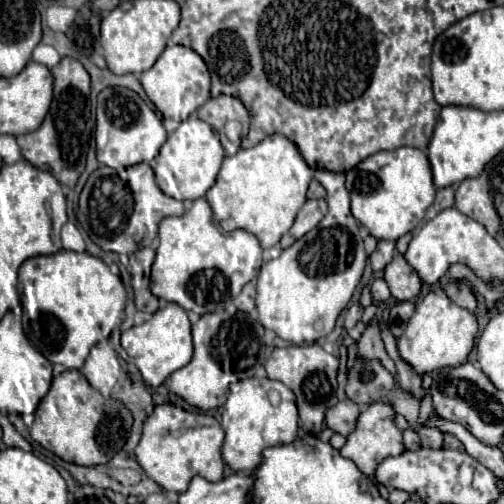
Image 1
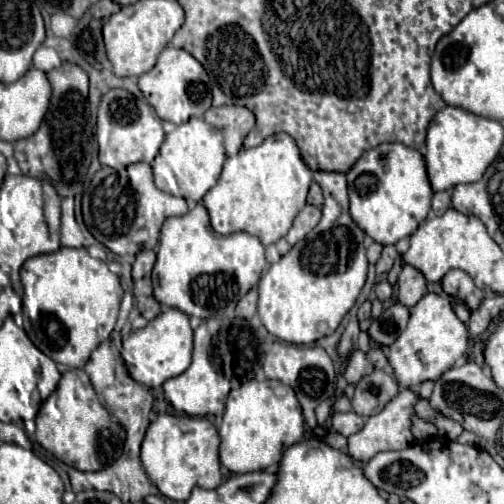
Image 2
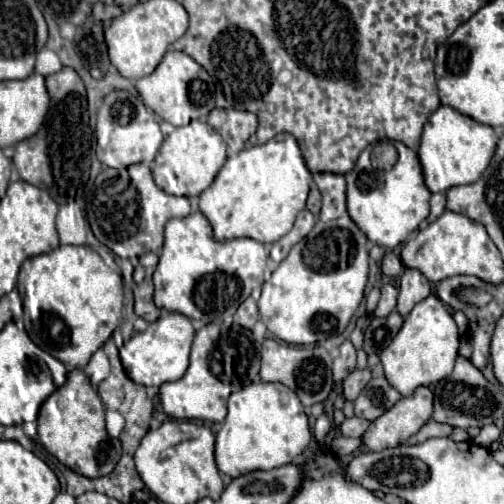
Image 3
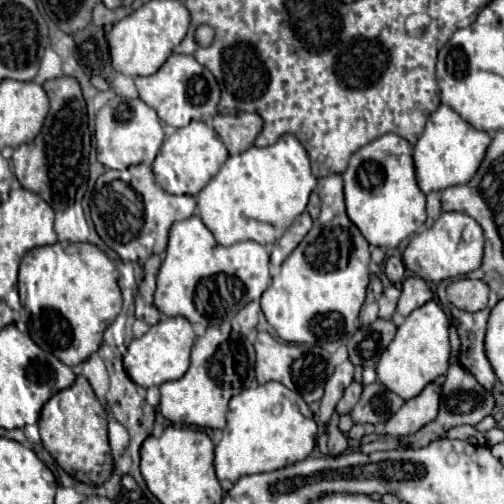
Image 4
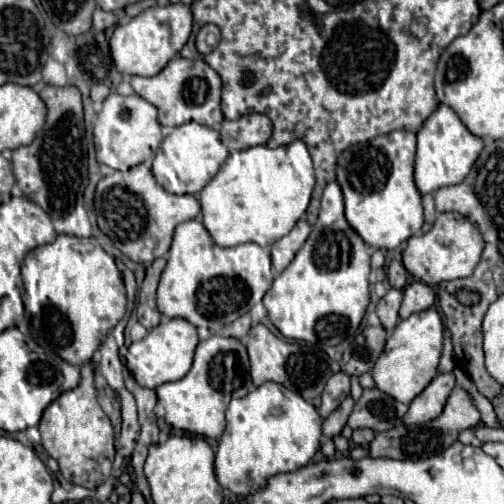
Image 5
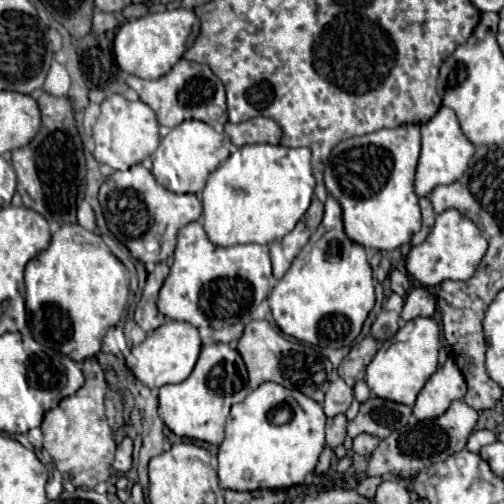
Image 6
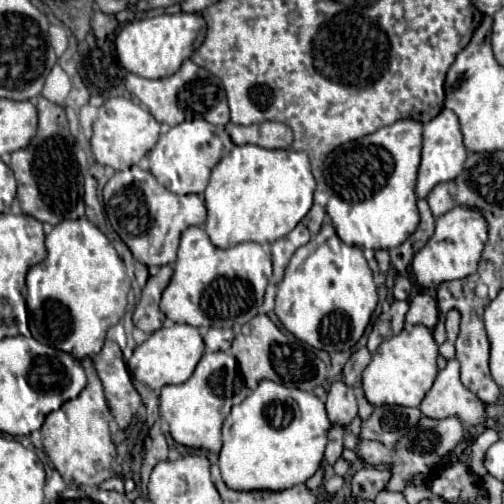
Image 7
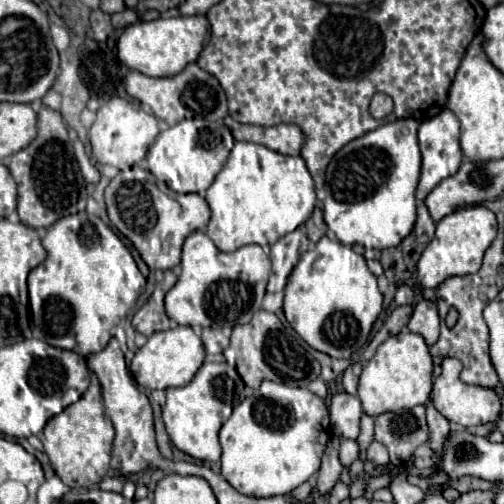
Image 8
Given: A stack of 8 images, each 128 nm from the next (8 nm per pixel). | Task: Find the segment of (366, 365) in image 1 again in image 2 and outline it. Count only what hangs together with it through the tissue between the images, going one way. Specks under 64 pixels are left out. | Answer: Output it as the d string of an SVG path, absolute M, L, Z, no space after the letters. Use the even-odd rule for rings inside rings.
M374 370L358 380L354 386L352 410L364 418L380 412L386 402L398 394L398 382L384 370Z

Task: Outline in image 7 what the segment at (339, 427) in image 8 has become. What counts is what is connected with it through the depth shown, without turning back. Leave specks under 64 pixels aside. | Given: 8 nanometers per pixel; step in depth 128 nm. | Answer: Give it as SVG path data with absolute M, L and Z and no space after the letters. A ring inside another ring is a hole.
M342 380L330 386L328 398L326 398L326 412L332 424L342 424L342 426L348 426L350 420L358 414L354 390L348 388Z

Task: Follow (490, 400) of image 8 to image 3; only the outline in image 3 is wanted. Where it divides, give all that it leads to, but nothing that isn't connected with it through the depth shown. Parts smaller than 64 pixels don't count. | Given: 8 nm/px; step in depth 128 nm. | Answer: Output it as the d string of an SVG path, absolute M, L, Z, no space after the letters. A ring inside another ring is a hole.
M426 386L416 388L412 396L400 398L384 416L370 422L368 432L360 438L362 444L372 452L400 446L432 418L432 400L434 396Z

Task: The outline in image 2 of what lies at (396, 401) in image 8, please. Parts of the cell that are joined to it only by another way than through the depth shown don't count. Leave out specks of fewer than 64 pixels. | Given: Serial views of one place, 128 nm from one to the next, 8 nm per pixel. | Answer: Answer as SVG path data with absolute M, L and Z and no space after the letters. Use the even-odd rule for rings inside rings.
M426 294L410 310L410 322L398 340L390 346L390 366L394 368L396 380L408 388L426 380L436 380L448 368L452 368L468 350L468 328L454 314L452 302L440 294Z

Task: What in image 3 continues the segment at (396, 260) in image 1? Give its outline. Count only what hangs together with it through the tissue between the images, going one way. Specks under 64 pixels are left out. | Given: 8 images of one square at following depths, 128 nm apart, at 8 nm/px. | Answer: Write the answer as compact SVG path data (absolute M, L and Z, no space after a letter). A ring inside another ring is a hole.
M406 268L400 276L400 294L398 294L398 312L408 316L408 312L430 294L430 284L420 270Z

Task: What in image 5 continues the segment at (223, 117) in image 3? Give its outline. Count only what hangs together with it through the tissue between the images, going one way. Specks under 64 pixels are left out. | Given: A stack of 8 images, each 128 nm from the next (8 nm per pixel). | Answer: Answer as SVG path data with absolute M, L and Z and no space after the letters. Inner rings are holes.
M248 114L238 120L224 120L222 130L228 134L228 146L234 150L266 144L272 136L272 122L264 114Z

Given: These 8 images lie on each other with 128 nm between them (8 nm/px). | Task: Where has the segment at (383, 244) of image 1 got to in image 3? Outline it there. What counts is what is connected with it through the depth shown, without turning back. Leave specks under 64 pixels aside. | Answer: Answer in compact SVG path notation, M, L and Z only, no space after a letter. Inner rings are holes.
M386 252L384 258L382 258L380 268L390 278L396 278L396 276L400 276L404 272L404 264L402 264L402 260L400 260L400 256L396 252Z

